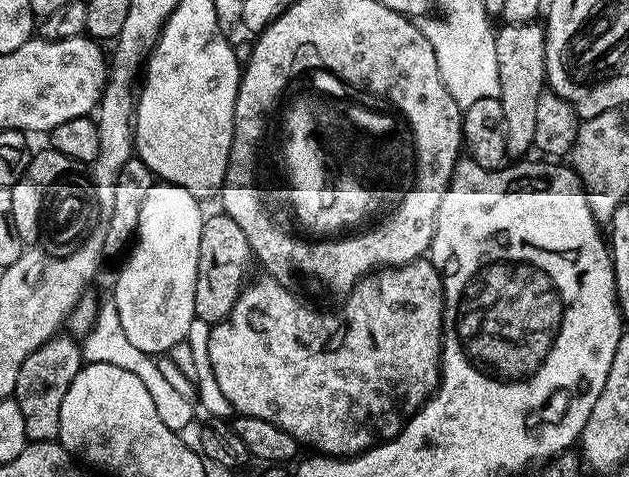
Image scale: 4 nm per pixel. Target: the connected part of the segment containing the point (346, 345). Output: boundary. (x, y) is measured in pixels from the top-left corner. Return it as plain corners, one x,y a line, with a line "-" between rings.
431,259
411,260
409,264
400,264
396,268
381,268
360,277
352,286
351,292
343,297
344,309
340,316
332,312
315,312
308,304
303,304
292,293
291,287
264,274
261,280
253,279
234,302
226,320
211,325
209,334
209,356
215,381
222,394
229,400
229,406
242,416
262,418
265,422
274,422
286,434
295,438
297,445
309,444
312,450
326,456
347,458
357,456
377,441
392,440
404,427
408,417
420,411
420,407
432,397
437,384
440,383
440,337
444,334
444,287
440,281
440,271

